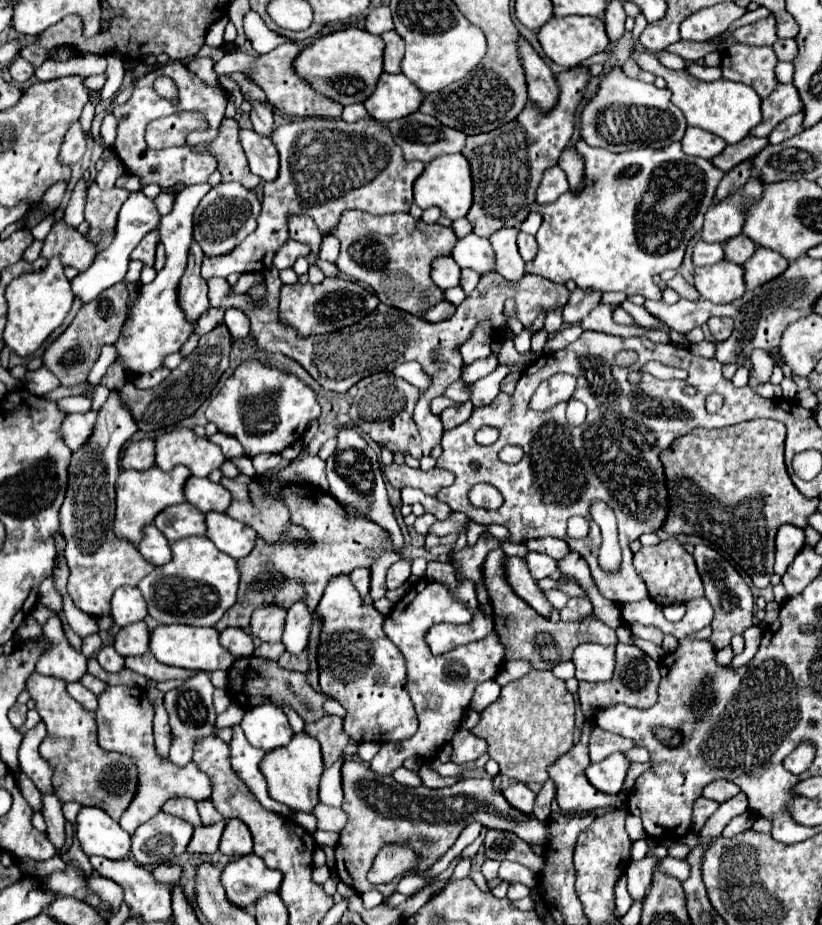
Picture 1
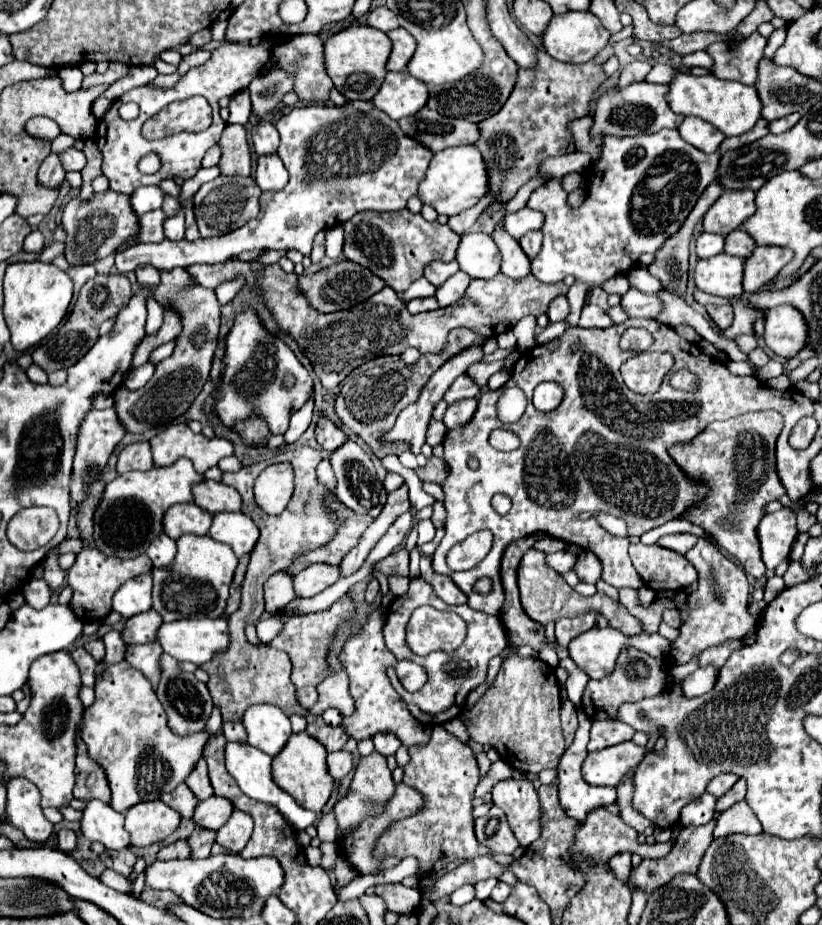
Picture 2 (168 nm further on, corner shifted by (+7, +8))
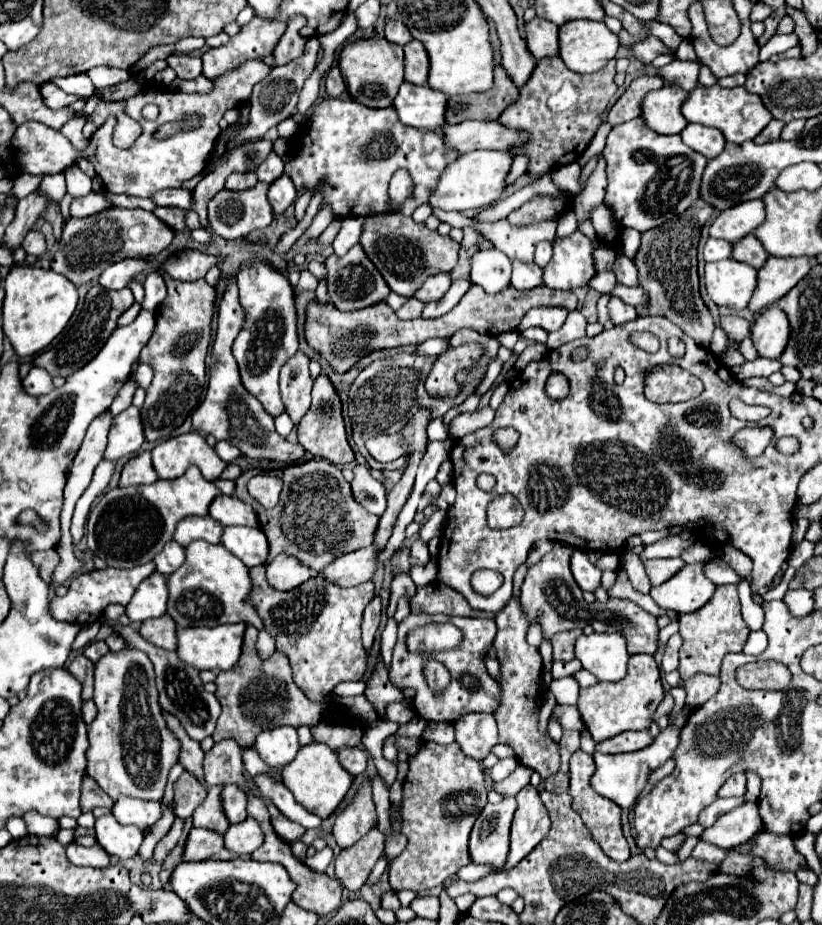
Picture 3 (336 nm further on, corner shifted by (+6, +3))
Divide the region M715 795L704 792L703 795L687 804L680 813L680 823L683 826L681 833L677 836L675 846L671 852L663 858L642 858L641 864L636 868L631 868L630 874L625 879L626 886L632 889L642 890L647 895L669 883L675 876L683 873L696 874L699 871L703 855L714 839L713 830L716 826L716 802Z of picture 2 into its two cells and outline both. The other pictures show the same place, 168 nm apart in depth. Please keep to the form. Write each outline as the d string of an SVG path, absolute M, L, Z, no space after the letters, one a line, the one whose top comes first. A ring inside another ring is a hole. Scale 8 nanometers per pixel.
M705 791L693 803L687 804L681 809L680 813L682 826L701 826L702 824L708 824L711 820L715 820L717 800L715 795Z
M711 820L708 824L701 826L685 826L681 830L675 846L671 852L663 858L642 858L641 864L636 868L631 868L630 874L625 879L626 886L632 889L642 890L647 895L652 895L653 892L669 883L675 876L683 873L696 874L699 871L703 855L709 848L712 840L714 839L713 830L715 829L716 821Z

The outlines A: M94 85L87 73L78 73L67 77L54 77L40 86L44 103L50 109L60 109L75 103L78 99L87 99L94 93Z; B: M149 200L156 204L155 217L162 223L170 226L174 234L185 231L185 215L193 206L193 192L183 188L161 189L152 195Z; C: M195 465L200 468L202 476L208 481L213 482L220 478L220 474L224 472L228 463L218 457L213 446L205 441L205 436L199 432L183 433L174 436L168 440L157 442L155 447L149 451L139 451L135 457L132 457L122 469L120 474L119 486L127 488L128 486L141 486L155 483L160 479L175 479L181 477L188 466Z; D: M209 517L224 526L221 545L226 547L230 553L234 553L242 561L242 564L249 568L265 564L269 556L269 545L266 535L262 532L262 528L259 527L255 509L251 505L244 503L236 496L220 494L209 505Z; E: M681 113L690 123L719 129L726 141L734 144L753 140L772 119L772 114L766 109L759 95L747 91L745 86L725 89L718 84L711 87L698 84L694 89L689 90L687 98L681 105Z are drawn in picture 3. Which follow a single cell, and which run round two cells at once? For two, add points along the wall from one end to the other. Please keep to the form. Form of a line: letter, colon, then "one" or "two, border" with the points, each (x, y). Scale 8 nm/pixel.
A: two, border (50, 81), (63, 90), (81, 97)
B: two, border (156, 208), (168, 205), (186, 210)
C: two, border (151, 450), (150, 460), (158, 477)
D: two, border (258, 526), (250, 527), (244, 524), (229, 524), (224, 527)
E: one

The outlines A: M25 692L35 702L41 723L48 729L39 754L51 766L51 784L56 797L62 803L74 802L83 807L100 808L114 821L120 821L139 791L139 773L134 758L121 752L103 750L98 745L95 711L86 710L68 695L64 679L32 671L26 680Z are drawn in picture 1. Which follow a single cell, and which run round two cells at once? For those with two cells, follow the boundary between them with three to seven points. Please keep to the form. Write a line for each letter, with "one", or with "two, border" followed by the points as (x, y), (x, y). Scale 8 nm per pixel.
A: one

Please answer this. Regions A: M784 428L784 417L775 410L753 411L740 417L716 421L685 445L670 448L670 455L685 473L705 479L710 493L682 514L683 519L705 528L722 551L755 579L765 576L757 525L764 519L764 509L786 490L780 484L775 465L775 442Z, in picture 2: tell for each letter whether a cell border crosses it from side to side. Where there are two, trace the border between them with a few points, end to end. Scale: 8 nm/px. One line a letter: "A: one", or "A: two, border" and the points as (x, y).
A: one

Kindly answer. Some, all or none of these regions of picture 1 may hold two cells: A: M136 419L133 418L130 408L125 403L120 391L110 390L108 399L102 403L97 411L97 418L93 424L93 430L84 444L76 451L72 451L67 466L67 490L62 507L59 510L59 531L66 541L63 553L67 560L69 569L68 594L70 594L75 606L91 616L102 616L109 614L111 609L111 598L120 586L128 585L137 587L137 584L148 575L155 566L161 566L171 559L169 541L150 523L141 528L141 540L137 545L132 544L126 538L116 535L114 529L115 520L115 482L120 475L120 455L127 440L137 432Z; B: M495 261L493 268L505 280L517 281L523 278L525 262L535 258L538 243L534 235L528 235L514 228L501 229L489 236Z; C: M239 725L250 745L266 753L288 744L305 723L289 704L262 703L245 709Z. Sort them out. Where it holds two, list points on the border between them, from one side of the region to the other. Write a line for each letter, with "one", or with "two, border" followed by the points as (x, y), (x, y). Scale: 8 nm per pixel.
A: two, border (135, 545), (135, 549), (154, 567)
B: two, border (518, 230), (516, 232), (516, 247), (519, 255), (525, 261)
C: two, border (280, 706), (290, 727), (295, 732)

